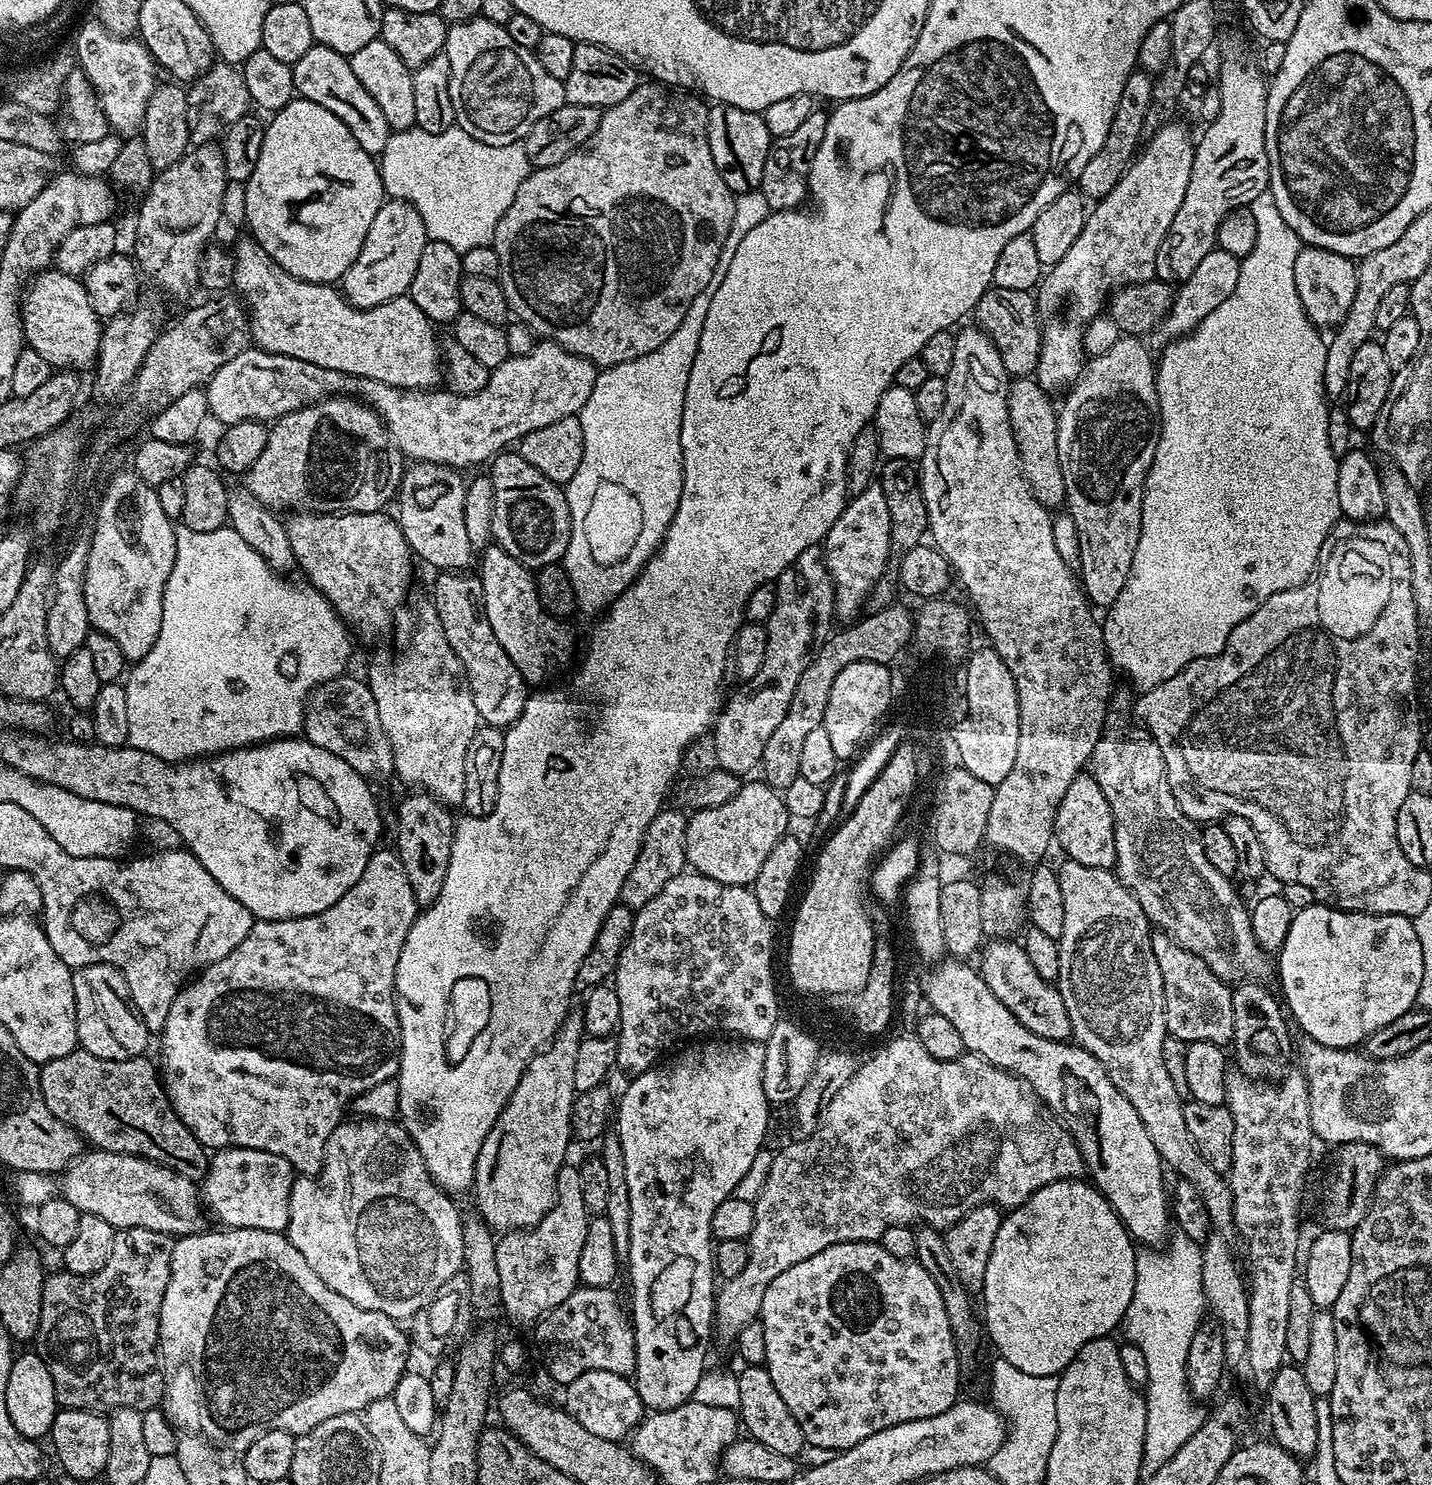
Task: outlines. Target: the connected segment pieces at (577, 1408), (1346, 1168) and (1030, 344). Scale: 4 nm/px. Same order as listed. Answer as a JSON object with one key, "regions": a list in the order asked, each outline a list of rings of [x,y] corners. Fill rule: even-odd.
{"regions":[[[[590,1370],[586,1374],[581,1374],[578,1378],[574,1378],[574,1382],[563,1385],[562,1392],[564,1392],[562,1401],[564,1411],[570,1413],[578,1422],[582,1422],[582,1426],[590,1430],[590,1434],[598,1434],[598,1438],[623,1441],[646,1415],[644,1403],[635,1383],[629,1377],[610,1374],[610,1370]]],[[[1350,1142],[1335,1149],[1336,1161],[1332,1164],[1332,1177],[1324,1188],[1324,1197],[1320,1200],[1320,1220],[1327,1230],[1351,1233],[1366,1218],[1372,1206],[1372,1195],[1376,1192],[1376,1183],[1384,1173],[1386,1158],[1374,1146],[1366,1142]]],[[[993,286],[982,294],[974,309],[975,323],[994,342],[1002,358],[1002,366],[1006,366],[1008,375],[1012,378],[1031,377],[1038,366],[1042,319],[1036,313],[1035,299],[1037,297],[1032,292]]]]}

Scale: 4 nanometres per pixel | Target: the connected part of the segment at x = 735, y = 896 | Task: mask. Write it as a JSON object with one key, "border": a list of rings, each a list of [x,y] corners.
{"border":[[[685,870],[679,872],[646,906],[635,909],[632,918],[632,929],[628,935],[626,946],[618,958],[618,966],[614,973],[614,987],[618,994],[618,1002],[622,1005],[620,1015],[620,1027],[616,1041],[616,1068],[619,1071],[637,1074],[651,1068],[663,1057],[663,1052],[671,1046],[675,1040],[684,1040],[687,1036],[696,1036],[699,1032],[733,1032],[736,1038],[745,1040],[767,1041],[768,1035],[774,1030],[776,1021],[781,1019],[780,1004],[776,1001],[776,987],[778,981],[771,972],[773,957],[774,937],[772,938],[773,921],[758,906],[758,898],[754,898],[751,887],[742,884],[723,884],[714,882],[714,878],[706,878],[701,872]]]}

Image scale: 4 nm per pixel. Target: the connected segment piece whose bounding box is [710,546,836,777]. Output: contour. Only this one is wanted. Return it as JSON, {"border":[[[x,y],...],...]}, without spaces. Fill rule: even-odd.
{"border":[[[813,546],[802,550],[798,558],[775,581],[776,605],[774,614],[766,622],[768,641],[766,642],[766,658],[762,658],[762,666],[754,678],[743,681],[733,696],[727,697],[716,717],[714,731],[710,739],[718,750],[720,767],[736,776],[743,777],[744,772],[752,772],[761,767],[766,750],[766,742],[774,729],[786,718],[786,710],[790,710],[790,698],[794,698],[794,686],[798,686],[798,678],[802,678],[806,666],[816,657],[816,652],[824,645],[834,628],[834,613],[836,610],[836,588],[832,585],[832,575],[824,561],[824,553],[819,547]]]}

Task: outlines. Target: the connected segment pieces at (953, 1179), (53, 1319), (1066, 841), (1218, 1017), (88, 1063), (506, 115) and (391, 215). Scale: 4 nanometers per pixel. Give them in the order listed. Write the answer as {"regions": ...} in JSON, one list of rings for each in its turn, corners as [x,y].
{"regions":[[[[915,1035],[900,1036],[897,1040],[889,1042],[885,1048],[880,1048],[873,1054],[872,1060],[868,1060],[857,1067],[856,1072],[838,1090],[834,1102],[830,1102],[828,1111],[823,1117],[822,1123],[814,1134],[803,1138],[796,1138],[793,1144],[788,1144],[779,1153],[772,1157],[770,1174],[766,1178],[766,1186],[756,1197],[756,1213],[754,1214],[754,1230],[746,1241],[748,1246],[748,1261],[746,1270],[734,1278],[724,1280],[719,1285],[716,1293],[716,1306],[714,1309],[714,1324],[728,1335],[735,1338],[752,1320],[757,1319],[762,1306],[762,1294],[766,1294],[766,1286],[782,1274],[782,1270],[790,1270],[790,1266],[798,1266],[798,1262],[806,1262],[806,1258],[814,1258],[822,1250],[826,1250],[835,1244],[842,1242],[873,1242],[879,1241],[880,1236],[888,1228],[899,1224],[909,1226],[928,1225],[939,1230],[947,1230],[952,1224],[958,1223],[970,1210],[974,1210],[983,1204],[994,1204],[1001,1210],[1011,1210],[1018,1205],[1026,1203],[1035,1192],[1050,1182],[1059,1180],[1074,1180],[1083,1177],[1086,1172],[1084,1158],[1080,1153],[1076,1141],[1071,1132],[1063,1123],[1056,1120],[1047,1107],[1042,1106],[1032,1087],[1021,1076],[1013,1076],[1011,1072],[1002,1070],[990,1062],[986,1062],[981,1056],[965,1054],[957,1060],[939,1060],[930,1058],[930,1053]]],[[[121,1228],[117,1231],[116,1241],[112,1247],[110,1258],[106,1258],[106,1266],[89,1276],[79,1276],[67,1270],[59,1270],[47,1277],[42,1290],[42,1314],[38,1322],[34,1351],[40,1355],[42,1362],[50,1370],[50,1378],[54,1378],[54,1394],[57,1405],[65,1408],[89,1408],[92,1410],[113,1408],[133,1408],[144,1413],[151,1408],[160,1408],[164,1398],[164,1373],[160,1371],[158,1363],[158,1341],[160,1338],[160,1307],[162,1298],[166,1294],[166,1282],[170,1282],[170,1262],[172,1261],[173,1237],[165,1232],[155,1232],[145,1228]]],[[[1081,774],[1070,782],[1066,794],[1056,811],[1055,843],[1065,853],[1067,859],[1078,862],[1082,866],[1095,868],[1116,867],[1116,838],[1114,836],[1114,818],[1110,810],[1110,802],[1106,802],[1106,794],[1102,794],[1102,786],[1091,774]]],[[[1153,931],[1152,945],[1154,946],[1154,956],[1158,958],[1158,968],[1162,970],[1169,1037],[1183,1040],[1187,1045],[1194,1042],[1214,1042],[1221,1046],[1231,1045],[1234,1034],[1234,1002],[1229,981],[1218,978],[1218,974],[1214,974],[1214,970],[1210,970],[1210,966],[1206,966],[1206,962],[1202,962],[1202,958],[1198,958],[1198,954],[1192,954],[1190,950],[1183,948],[1177,940],[1172,940],[1164,932]]],[[[77,1047],[75,1052],[66,1054],[58,1061],[60,1068],[60,1104],[64,1107],[62,1116],[72,1127],[81,1133],[86,1132],[144,1132],[142,1155],[155,1164],[173,1168],[178,1174],[193,1182],[203,1181],[208,1172],[209,1149],[182,1122],[182,1118],[172,1109],[164,1081],[157,1065],[148,1061],[147,1055],[135,1056],[129,1060],[107,1060],[94,1058],[85,1048]]],[[[483,18],[453,24],[443,52],[449,59],[448,89],[455,127],[466,130],[478,142],[506,146],[523,141],[538,118],[554,114],[566,103],[564,82],[546,74],[535,51],[518,46],[505,25]]],[[[385,199],[378,214],[374,214],[374,222],[370,222],[358,258],[354,258],[351,266],[344,271],[342,292],[348,303],[353,308],[373,308],[385,304],[387,300],[393,300],[395,296],[405,295],[412,287],[414,270],[418,270],[418,258],[422,258],[422,250],[428,245],[428,241],[424,223],[414,206],[410,206],[405,200]]]]}

